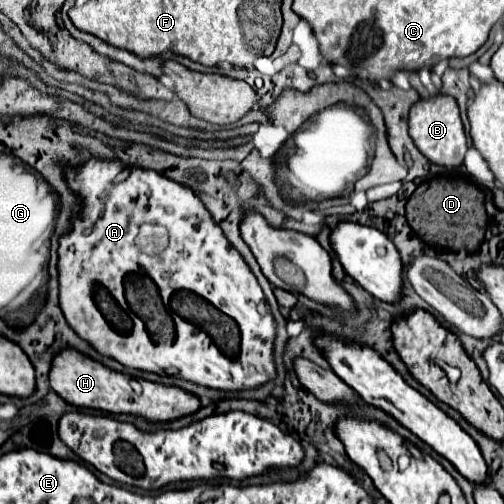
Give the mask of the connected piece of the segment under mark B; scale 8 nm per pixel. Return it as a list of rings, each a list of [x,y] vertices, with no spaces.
[[[435,94],[429,100],[419,100],[417,104],[413,104],[409,112],[409,136],[413,138],[413,144],[419,148],[419,152],[431,164],[439,164],[447,168],[457,168],[463,164],[467,152],[467,138],[459,118],[459,106],[455,98]]]

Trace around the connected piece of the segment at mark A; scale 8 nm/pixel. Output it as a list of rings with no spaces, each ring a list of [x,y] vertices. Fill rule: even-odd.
[[[115,160],[89,162],[85,170],[69,170],[67,174],[71,190],[83,200],[81,214],[71,220],[73,232],[59,240],[59,300],[69,326],[99,354],[117,360],[125,368],[155,372],[159,376],[175,376],[223,392],[253,390],[269,380],[275,380],[277,368],[273,344],[277,324],[271,308],[261,308],[261,304],[265,304],[265,294],[241,254],[229,244],[225,234],[221,234],[221,228],[213,222],[213,218],[205,214],[205,206],[197,202],[193,190],[185,190],[185,186],[169,182],[169,178],[153,174],[153,170],[131,170],[131,180],[115,182],[119,172],[121,164]],[[145,222],[155,222],[169,230],[169,244],[157,256],[147,256],[135,246],[139,226]],[[127,274],[149,276],[157,284],[165,306],[169,306],[169,300],[177,290],[195,292],[215,304],[215,308],[239,324],[239,356],[235,360],[223,356],[207,332],[197,330],[193,322],[183,320],[179,314],[173,314],[177,328],[175,342],[163,348],[155,346],[145,330],[145,324],[129,310],[125,300],[123,278]],[[95,286],[103,286],[131,316],[131,334],[117,332],[103,318],[93,300]]]

